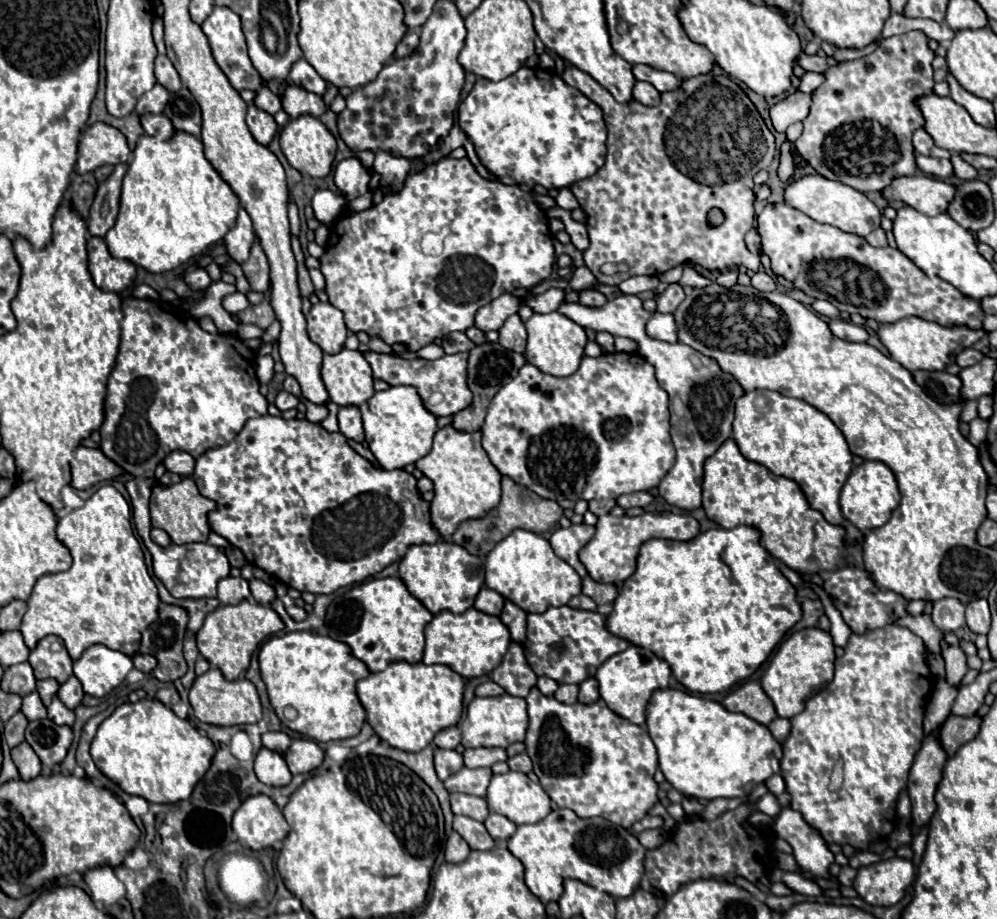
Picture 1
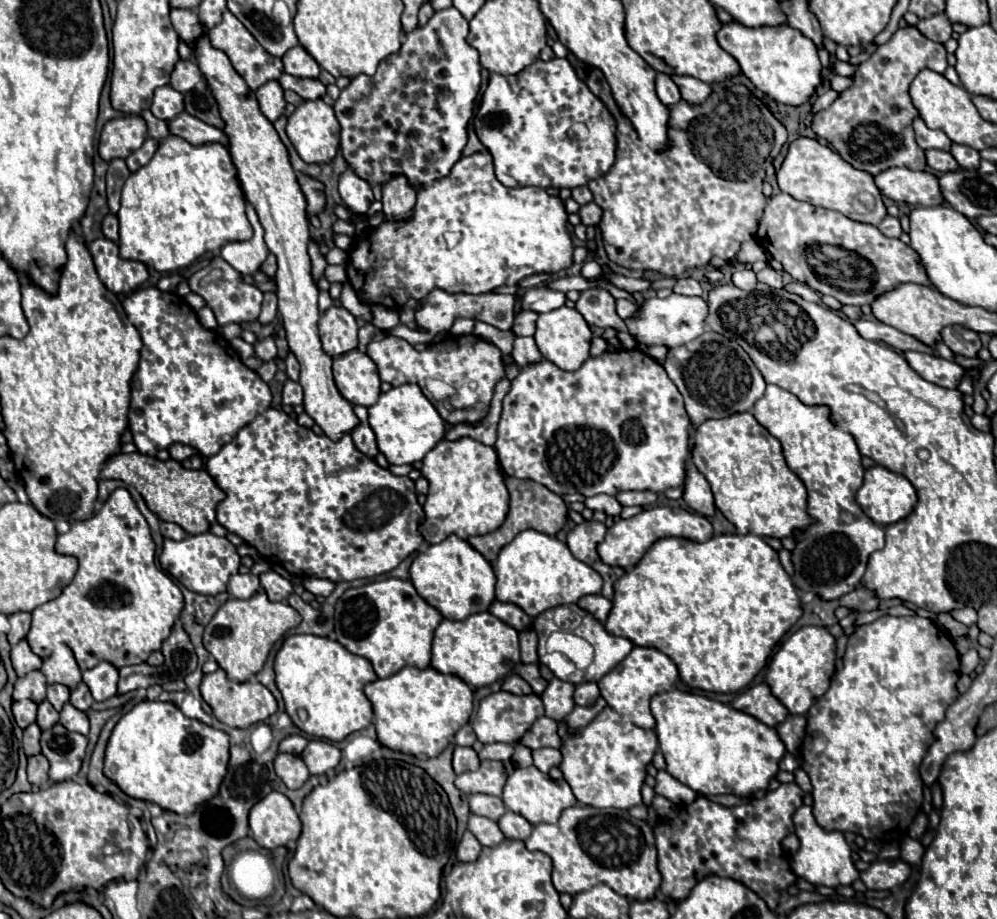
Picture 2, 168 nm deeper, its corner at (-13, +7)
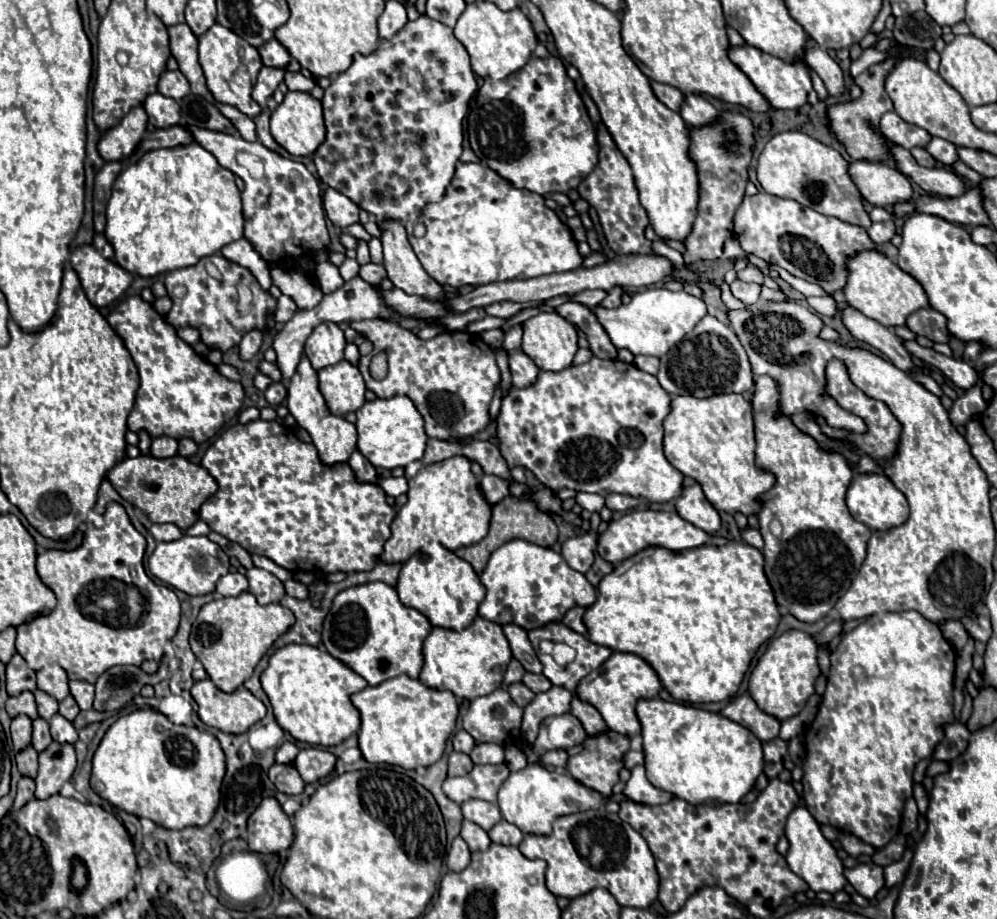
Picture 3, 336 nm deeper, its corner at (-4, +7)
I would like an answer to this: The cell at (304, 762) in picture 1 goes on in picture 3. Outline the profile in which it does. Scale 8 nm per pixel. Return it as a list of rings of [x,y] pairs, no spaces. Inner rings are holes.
[[[302,748],[294,760],[296,770],[304,782],[318,782],[334,770],[336,756],[324,748]]]

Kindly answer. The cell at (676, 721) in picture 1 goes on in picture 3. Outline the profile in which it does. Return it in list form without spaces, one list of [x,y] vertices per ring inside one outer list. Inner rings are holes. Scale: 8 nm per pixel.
[[[662,698],[640,700],[636,704],[636,714],[642,724],[646,776],[656,788],[672,792],[676,798],[682,798],[690,804],[740,802],[740,798],[752,790],[756,778],[762,774],[764,768],[762,742],[752,732],[748,732],[748,728],[736,724],[734,720],[728,720],[722,714],[686,706],[680,702],[666,702]]]

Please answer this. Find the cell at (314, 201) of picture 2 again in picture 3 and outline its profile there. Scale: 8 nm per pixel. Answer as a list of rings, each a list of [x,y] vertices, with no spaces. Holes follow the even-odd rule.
[[[188,126],[188,132],[192,132],[194,140],[212,152],[220,166],[232,170],[236,176],[244,180],[244,192],[242,192],[242,212],[244,212],[244,236],[256,246],[256,250],[262,254],[262,258],[270,266],[284,266],[292,264],[296,258],[310,254],[316,260],[316,284],[322,288],[324,294],[336,292],[340,284],[344,284],[344,278],[340,276],[338,268],[332,266],[326,260],[328,252],[328,230],[324,224],[324,210],[322,210],[322,194],[318,180],[310,174],[310,170],[296,160],[282,158],[280,154],[264,148],[260,142],[246,142],[238,134],[224,134],[224,132],[212,132],[208,128],[196,128]],[[238,152],[254,154],[264,164],[264,176],[252,178],[246,168],[242,168],[236,162]]]

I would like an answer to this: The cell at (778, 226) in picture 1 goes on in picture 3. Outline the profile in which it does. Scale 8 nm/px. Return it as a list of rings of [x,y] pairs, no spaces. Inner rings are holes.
[[[766,192],[744,198],[734,216],[734,238],[738,238],[746,254],[754,254],[768,264],[788,270],[796,278],[818,284],[830,296],[844,290],[844,284],[848,282],[848,260],[852,260],[856,252],[880,252],[878,244],[872,244],[872,238],[864,228],[818,214],[796,200],[778,198]],[[816,246],[820,246],[822,256],[816,256]]]

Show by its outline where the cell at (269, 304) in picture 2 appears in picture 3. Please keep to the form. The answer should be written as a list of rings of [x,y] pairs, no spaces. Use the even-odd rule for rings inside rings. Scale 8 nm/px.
[[[258,328],[246,332],[242,342],[240,342],[240,356],[242,356],[242,360],[250,360],[258,352],[260,344],[262,344],[262,332]]]

